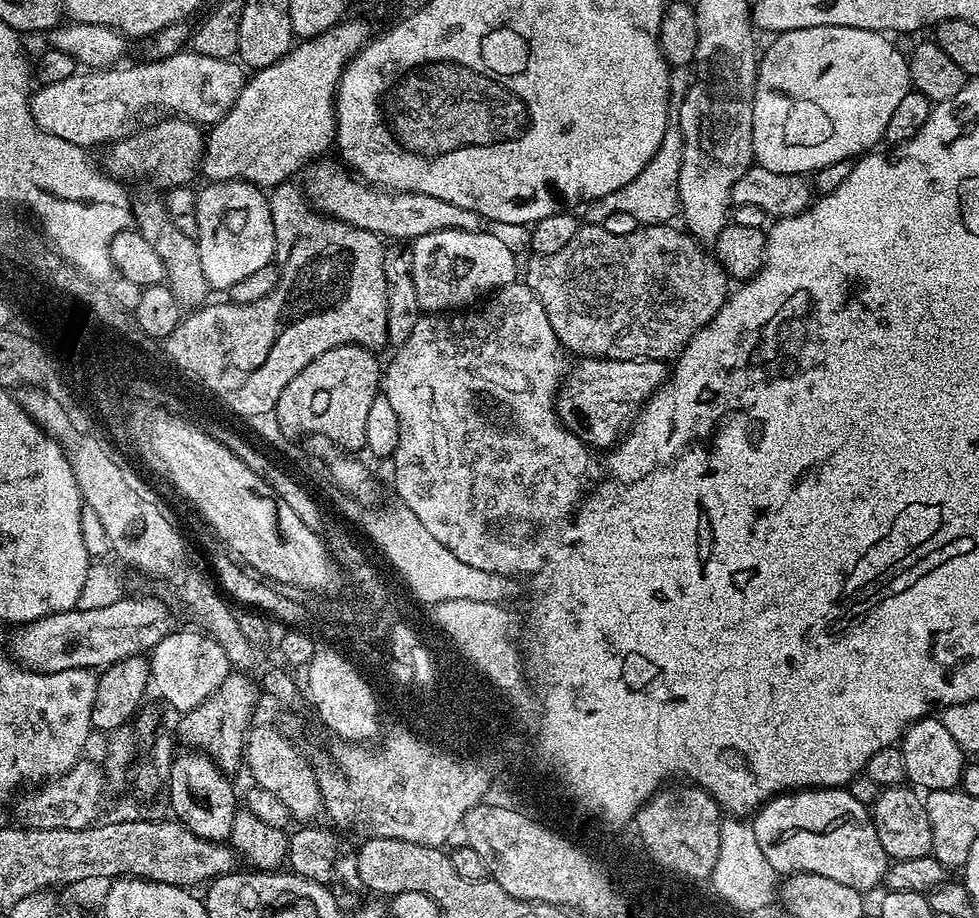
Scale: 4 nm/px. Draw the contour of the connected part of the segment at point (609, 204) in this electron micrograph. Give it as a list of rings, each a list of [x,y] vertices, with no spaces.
[[[669,123],[668,130],[662,140],[662,146],[656,151],[654,158],[634,178],[634,182],[626,182],[622,190],[614,190],[614,194],[606,194],[602,198],[581,200],[575,205],[574,215],[584,224],[604,224],[610,214],[630,214],[635,218],[637,225],[667,224],[677,219],[680,212],[680,190],[678,180],[682,166],[682,150],[684,139],[680,133],[679,123]]]

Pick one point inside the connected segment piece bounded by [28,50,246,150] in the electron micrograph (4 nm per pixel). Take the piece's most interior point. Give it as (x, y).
(92, 107)

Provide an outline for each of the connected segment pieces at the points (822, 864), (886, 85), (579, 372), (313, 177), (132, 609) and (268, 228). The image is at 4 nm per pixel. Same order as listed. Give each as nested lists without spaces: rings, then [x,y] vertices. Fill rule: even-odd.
[[[847,787],[806,788],[774,796],[758,809],[751,825],[754,838],[758,838],[758,847],[762,854],[766,854],[766,862],[770,862],[777,874],[822,874],[822,878],[834,878],[834,882],[842,882],[842,886],[867,893],[868,888],[883,881],[888,870],[890,861],[882,850],[882,842],[878,842],[869,805],[856,801]]]
[[[810,26],[806,30],[790,30],[779,33],[768,49],[763,49],[756,70],[756,89],[754,90],[754,130],[752,131],[752,155],[755,163],[766,170],[782,174],[814,174],[820,168],[834,162],[859,158],[875,149],[876,143],[884,140],[884,131],[894,115],[894,109],[912,88],[912,79],[908,69],[909,57],[899,52],[895,43],[885,33],[874,30],[862,30],[850,26]]]
[[[580,358],[577,360],[580,361],[577,362],[576,369],[574,369],[573,372],[571,369],[571,371],[567,373],[566,379],[561,383],[556,393],[556,416],[560,419],[560,423],[566,425],[582,443],[589,445],[596,450],[599,450],[599,448],[604,448],[603,450],[611,449],[613,445],[625,435],[626,429],[635,421],[645,402],[664,385],[665,380],[669,379],[669,365],[663,360],[602,360],[599,358]]]
[[[328,158],[317,159],[307,169],[308,177],[302,180],[302,187],[312,207],[325,216],[370,230],[381,238],[389,236],[392,242],[411,242],[422,234],[434,234],[438,230],[478,232],[485,227],[484,217],[474,210],[462,210],[462,206],[454,206],[454,202],[442,198],[430,198],[430,194],[394,192],[375,187],[353,174],[343,163],[324,159]]]
[[[144,596],[141,600],[122,598],[99,610],[81,612],[79,607],[31,620],[17,627],[12,636],[10,655],[17,664],[35,672],[61,672],[75,668],[103,670],[130,656],[151,653],[174,631],[172,612],[160,600]]]
[[[218,180],[203,185],[205,188],[196,196],[196,228],[194,239],[200,248],[202,270],[206,273],[209,289],[229,290],[242,278],[249,277],[254,270],[259,270],[277,259],[276,239],[274,238],[274,222],[270,218],[270,206],[265,189],[245,180]]]

